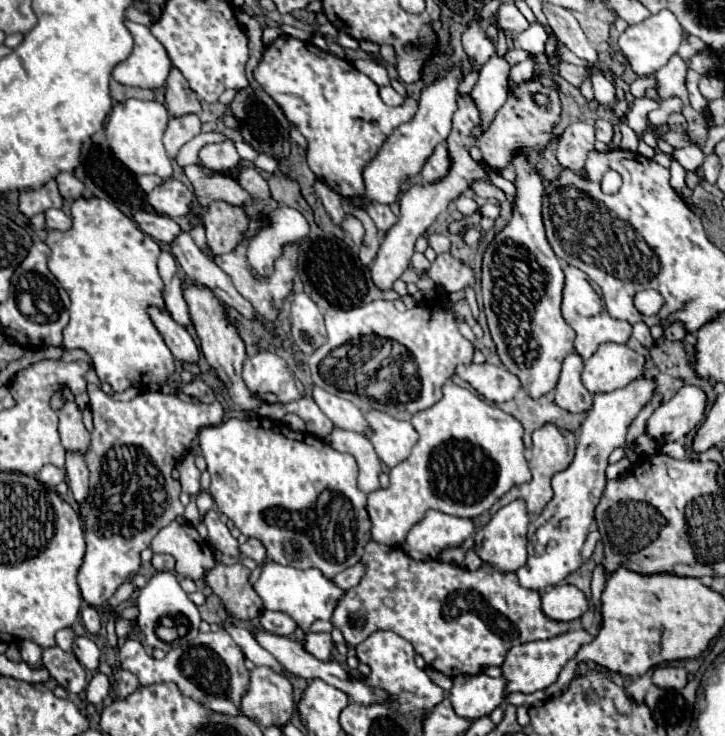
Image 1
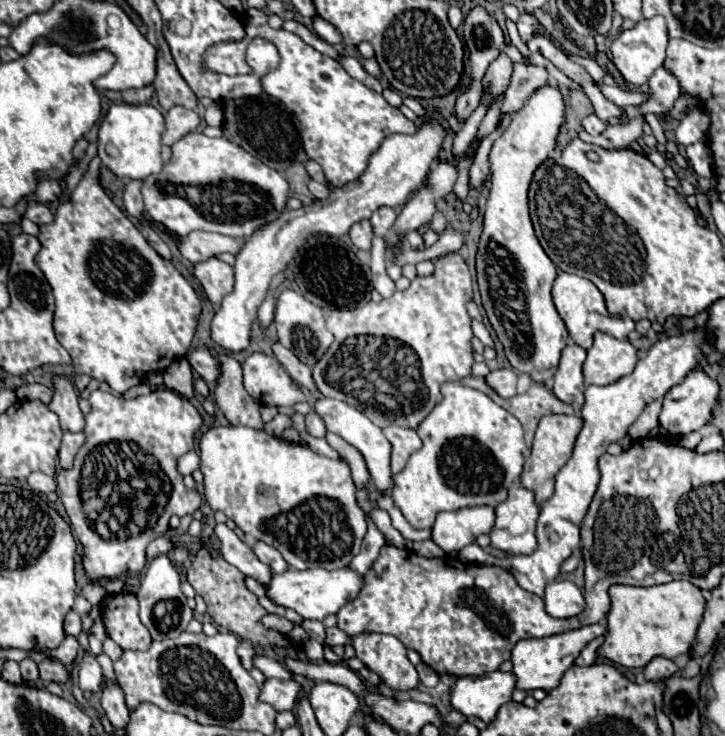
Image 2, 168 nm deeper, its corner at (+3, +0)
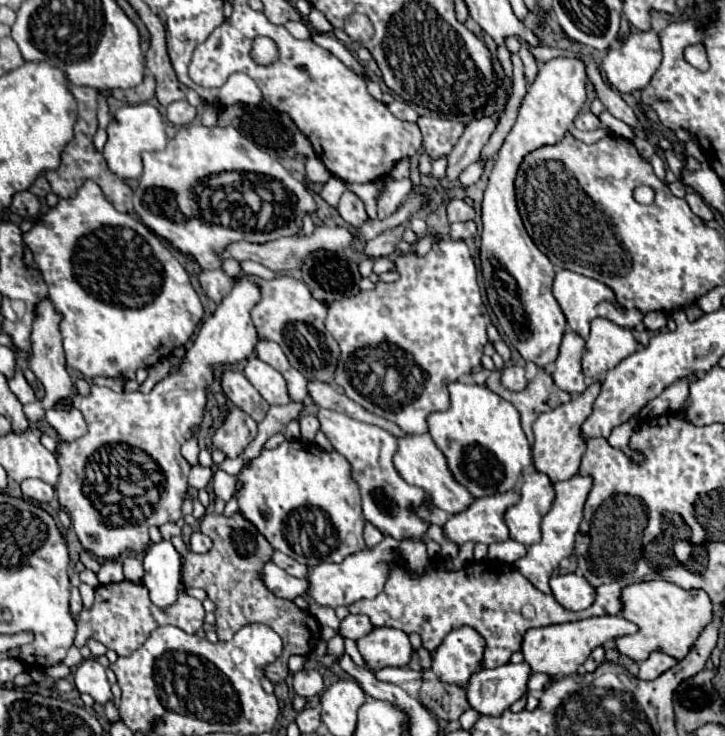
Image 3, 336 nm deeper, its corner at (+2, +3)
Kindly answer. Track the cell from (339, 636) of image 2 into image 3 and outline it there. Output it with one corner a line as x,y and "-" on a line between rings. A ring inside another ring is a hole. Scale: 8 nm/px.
348,615
346,619
340,621
340,631
338,635
344,639
360,639
372,629
370,619
366,615

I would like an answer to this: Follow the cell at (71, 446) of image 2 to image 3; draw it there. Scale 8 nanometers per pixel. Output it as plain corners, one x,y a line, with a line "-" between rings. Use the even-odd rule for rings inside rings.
76,409
72,411
48,411
46,421
56,429
58,437
66,443
72,443
86,435
86,421
82,413

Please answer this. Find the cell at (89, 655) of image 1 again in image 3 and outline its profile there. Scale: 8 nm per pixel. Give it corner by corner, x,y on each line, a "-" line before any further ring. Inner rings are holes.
86,659
78,665
76,673
76,687
80,693
88,693
94,701
106,703
112,699
110,681
106,677
106,669
96,659

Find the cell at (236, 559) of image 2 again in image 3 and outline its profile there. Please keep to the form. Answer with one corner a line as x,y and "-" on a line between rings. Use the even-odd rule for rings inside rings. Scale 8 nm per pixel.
272,561
264,563
260,579
262,579
262,583
264,583
276,597
294,599
294,597
306,593
306,581
304,581
304,579
290,577
286,571
278,569

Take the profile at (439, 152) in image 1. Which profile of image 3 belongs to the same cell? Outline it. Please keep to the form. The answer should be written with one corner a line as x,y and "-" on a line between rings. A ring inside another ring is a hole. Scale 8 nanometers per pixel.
406,223
396,225
384,233
380,233
376,239
366,243
366,255
368,257
388,257
388,255
396,255
398,251
398,243
402,241
402,235
406,231

